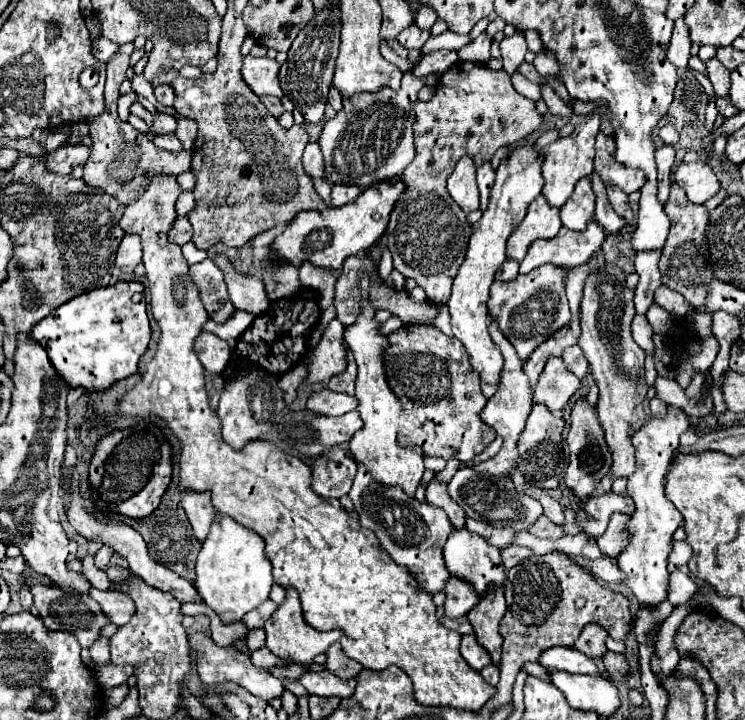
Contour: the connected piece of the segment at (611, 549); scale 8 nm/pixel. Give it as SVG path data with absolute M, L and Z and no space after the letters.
M613 514L607 532L597 540L599 550L609 556L609 558L617 558L619 550L623 548L623 540L625 540L625 522L629 516L625 514Z

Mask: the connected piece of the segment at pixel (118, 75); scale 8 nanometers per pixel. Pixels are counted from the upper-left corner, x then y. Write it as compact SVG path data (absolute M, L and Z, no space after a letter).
M133 44L119 46L117 54L107 62L107 84L105 84L105 106L107 108L101 116L89 122L93 148L91 148L89 160L85 162L85 174L83 174L83 180L89 186L101 188L103 192L115 196L121 204L129 204L141 198L153 176L177 176L181 172L187 172L191 166L191 152L161 150L147 138L147 134L137 132L129 122L123 122L119 118L117 112L119 86L125 80L131 52L133 52Z

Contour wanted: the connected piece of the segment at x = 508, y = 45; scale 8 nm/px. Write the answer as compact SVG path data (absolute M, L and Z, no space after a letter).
M521 32L503 38L501 40L501 58L503 58L503 70L510 76L513 72L517 72L519 64L525 62L525 54L527 54L527 44Z

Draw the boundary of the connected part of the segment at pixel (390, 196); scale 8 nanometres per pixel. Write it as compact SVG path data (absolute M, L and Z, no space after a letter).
M397 178L395 182L383 180L371 188L365 188L357 196L357 200L353 200L345 206L339 206L339 208L327 206L321 212L315 210L315 212L297 214L293 224L289 224L285 228L285 232L273 240L271 250L273 252L277 250L281 254L281 258L285 258L287 262L293 262L295 266L309 260L311 264L321 266L321 268L341 270L345 258L349 258L353 254L363 254L379 242L379 238L383 236L383 232L387 228L391 208L395 206L395 202L403 194L403 190L405 190L405 184L401 178Z

